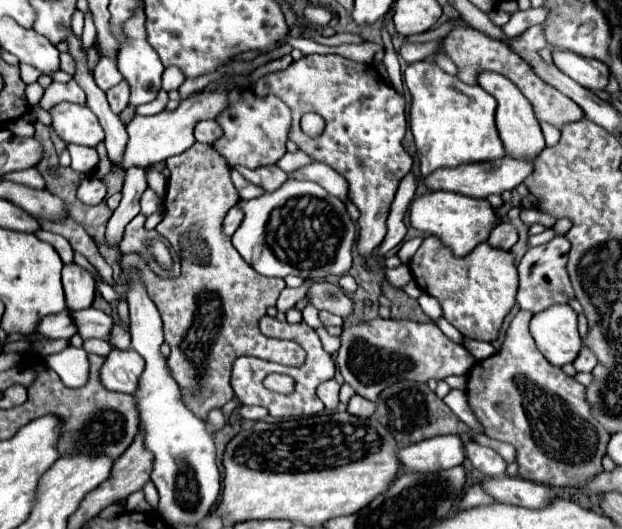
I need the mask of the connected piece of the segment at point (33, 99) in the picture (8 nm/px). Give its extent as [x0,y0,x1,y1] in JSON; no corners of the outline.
[26,82,44,106]

